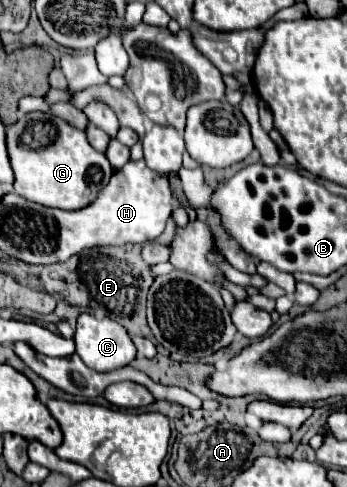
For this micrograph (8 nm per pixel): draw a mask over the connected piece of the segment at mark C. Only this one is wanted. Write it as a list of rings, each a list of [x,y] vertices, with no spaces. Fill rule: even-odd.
[[[82,313],[82,315],[78,317],[74,341],[76,341],[76,353],[80,355],[80,359],[82,359],[90,369],[96,369],[96,371],[100,371],[100,373],[112,371],[112,369],[118,369],[118,367],[124,367],[124,365],[128,365],[128,363],[136,357],[136,347],[134,347],[134,343],[132,343],[132,339],[128,337],[126,329],[124,329],[118,321],[114,321],[114,319],[110,319],[110,317],[96,319],[94,315]]]

